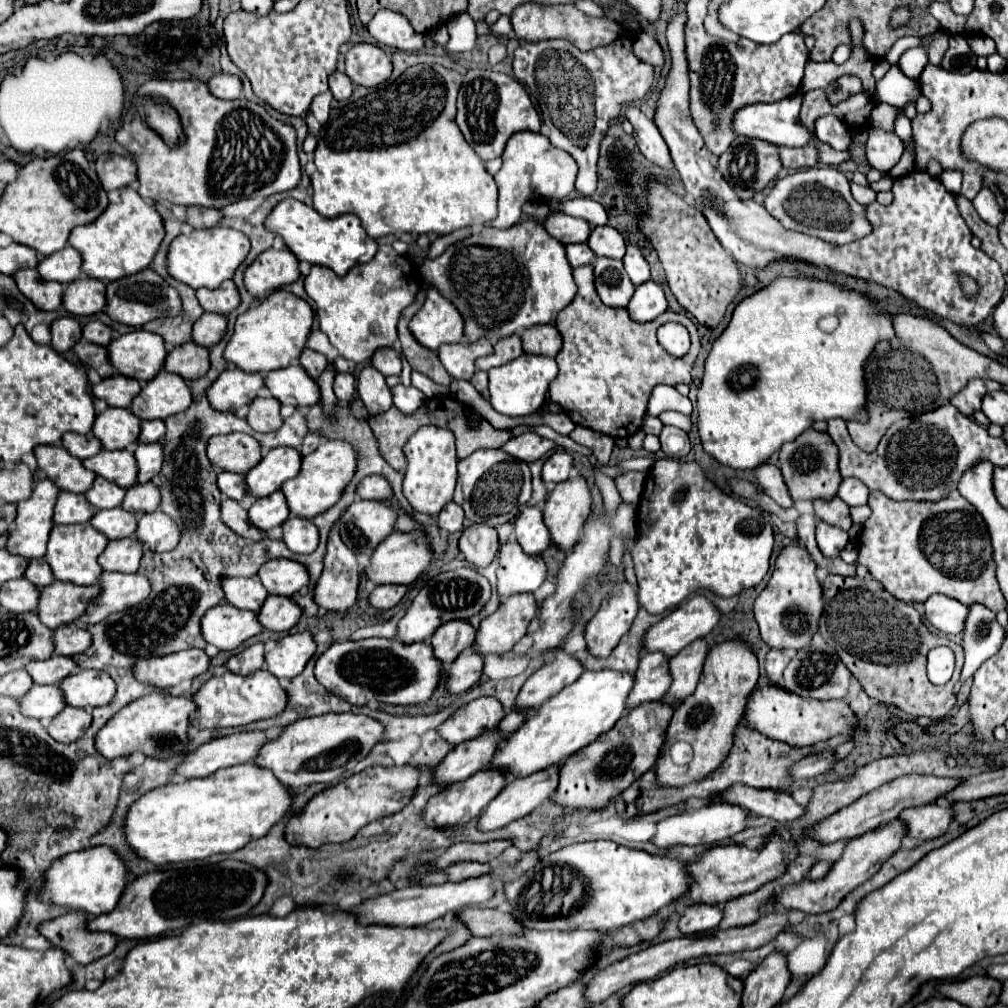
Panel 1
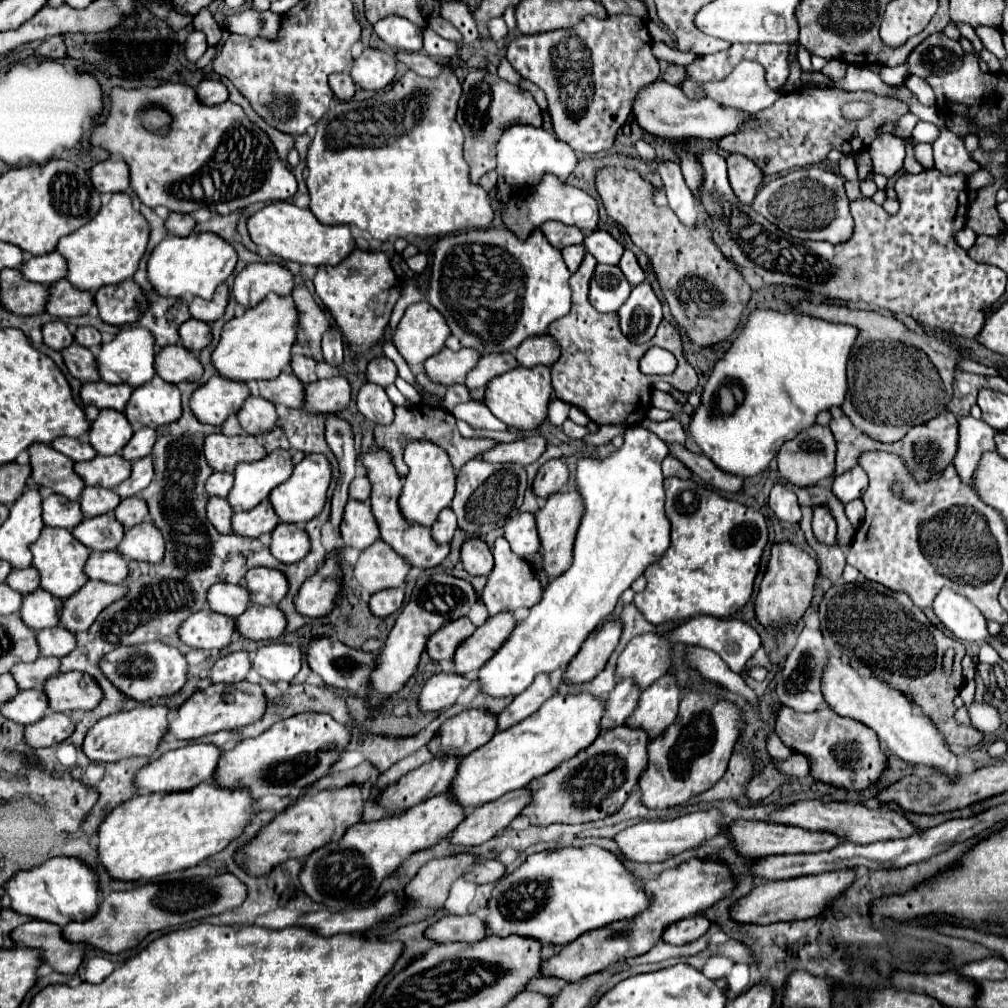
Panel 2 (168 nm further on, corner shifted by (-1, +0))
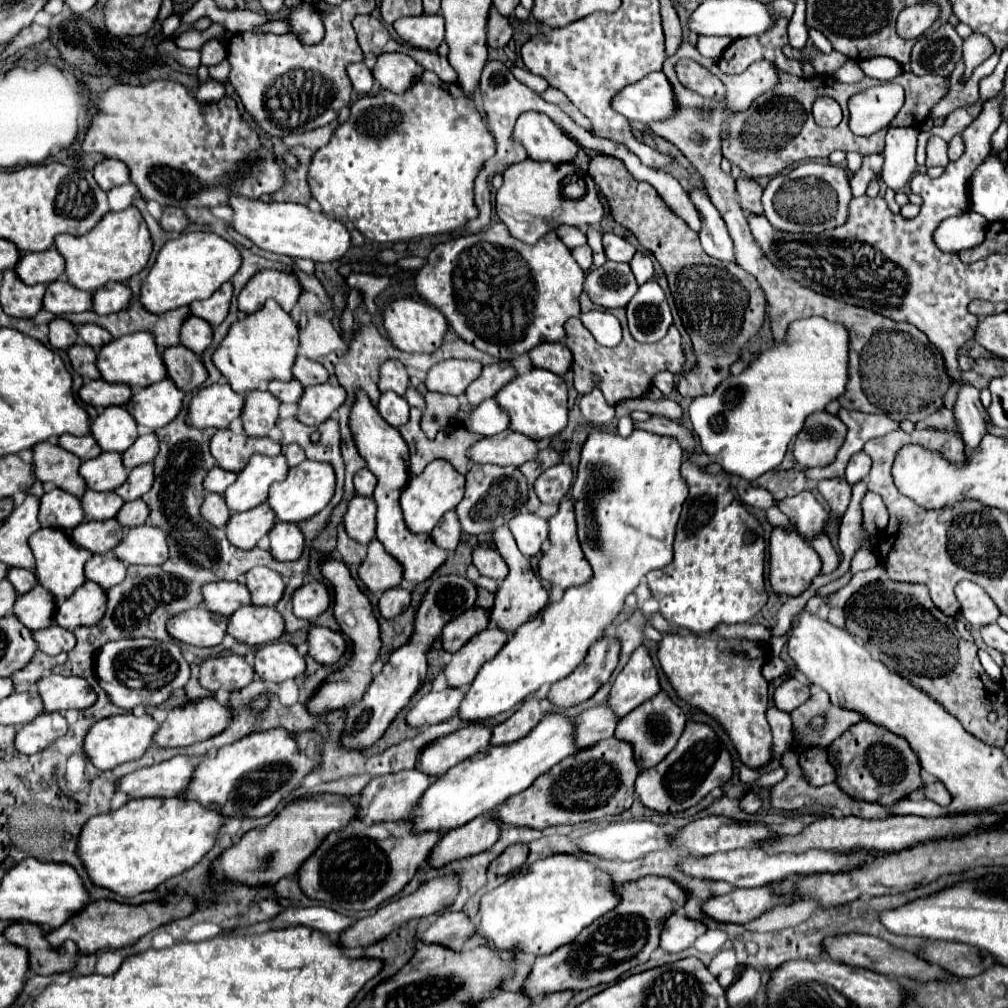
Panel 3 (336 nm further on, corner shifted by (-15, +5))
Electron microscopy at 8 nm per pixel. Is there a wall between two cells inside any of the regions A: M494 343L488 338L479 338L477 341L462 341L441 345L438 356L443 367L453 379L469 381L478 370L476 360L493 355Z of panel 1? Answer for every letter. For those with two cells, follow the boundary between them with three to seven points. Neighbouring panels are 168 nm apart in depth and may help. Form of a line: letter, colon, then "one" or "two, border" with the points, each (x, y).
A: one

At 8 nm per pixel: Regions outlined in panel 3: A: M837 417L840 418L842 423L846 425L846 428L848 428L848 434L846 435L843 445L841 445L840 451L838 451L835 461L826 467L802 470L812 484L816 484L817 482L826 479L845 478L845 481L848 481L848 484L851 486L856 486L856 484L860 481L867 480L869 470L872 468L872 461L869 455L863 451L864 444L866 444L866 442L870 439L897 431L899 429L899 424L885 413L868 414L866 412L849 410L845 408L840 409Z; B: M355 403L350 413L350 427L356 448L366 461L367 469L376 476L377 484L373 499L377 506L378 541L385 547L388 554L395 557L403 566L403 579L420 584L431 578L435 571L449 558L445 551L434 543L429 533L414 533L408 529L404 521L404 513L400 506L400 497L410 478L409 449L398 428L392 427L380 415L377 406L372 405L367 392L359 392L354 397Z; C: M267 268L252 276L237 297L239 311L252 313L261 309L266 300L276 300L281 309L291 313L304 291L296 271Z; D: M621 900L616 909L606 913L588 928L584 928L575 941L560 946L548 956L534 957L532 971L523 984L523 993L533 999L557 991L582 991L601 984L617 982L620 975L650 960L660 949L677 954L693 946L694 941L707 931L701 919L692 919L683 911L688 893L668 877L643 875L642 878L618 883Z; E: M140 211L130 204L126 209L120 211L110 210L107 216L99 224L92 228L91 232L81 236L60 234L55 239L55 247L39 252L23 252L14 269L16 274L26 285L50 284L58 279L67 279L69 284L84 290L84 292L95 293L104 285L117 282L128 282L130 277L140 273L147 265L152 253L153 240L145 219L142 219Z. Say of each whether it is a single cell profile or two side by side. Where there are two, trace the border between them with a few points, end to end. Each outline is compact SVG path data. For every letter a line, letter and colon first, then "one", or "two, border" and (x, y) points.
A: two, border (862, 451), (858, 451), (848, 461), (844, 470), (845, 477)
B: one
C: one
D: two, border (682, 911), (675, 911), (662, 924), (658, 942), (659, 948)
E: two, border (55, 247), (64, 259), (64, 278)

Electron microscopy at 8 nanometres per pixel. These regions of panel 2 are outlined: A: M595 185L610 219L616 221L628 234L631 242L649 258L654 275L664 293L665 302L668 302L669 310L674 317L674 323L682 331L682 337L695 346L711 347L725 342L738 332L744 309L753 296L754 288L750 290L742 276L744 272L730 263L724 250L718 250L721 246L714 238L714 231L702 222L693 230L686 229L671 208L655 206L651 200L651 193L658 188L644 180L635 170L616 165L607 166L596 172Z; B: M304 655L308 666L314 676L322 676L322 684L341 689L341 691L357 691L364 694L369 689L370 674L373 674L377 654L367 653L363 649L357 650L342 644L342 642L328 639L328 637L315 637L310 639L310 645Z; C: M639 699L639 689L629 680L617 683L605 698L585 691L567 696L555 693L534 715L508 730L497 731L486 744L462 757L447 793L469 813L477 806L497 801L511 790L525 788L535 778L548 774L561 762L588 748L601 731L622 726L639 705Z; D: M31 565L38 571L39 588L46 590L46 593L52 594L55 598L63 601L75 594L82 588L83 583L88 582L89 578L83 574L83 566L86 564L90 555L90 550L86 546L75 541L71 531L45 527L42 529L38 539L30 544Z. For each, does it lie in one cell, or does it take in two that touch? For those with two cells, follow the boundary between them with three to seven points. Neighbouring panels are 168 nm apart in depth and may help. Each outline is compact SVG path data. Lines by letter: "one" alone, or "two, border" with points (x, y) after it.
A: one
B: one
C: two, border (604, 698), (601, 717), (598, 720), (598, 729), (600, 731)
D: one

